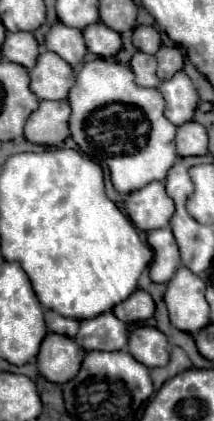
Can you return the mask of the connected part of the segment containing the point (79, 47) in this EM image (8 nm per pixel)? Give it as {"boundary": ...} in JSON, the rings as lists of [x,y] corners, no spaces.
{"boundary":[[[55,23],[49,33],[45,35],[45,45],[49,51],[63,57],[71,67],[77,67],[83,63],[83,57],[87,53],[83,35],[79,29],[73,29],[63,23]]]}

